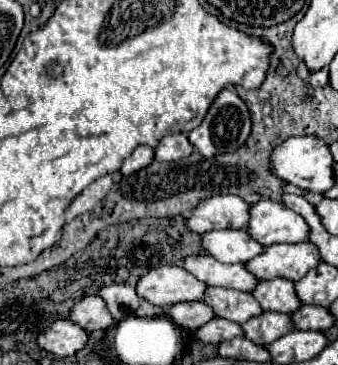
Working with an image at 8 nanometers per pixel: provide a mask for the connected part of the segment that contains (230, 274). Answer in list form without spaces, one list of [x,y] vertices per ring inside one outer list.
[[[211,255],[187,257],[183,267],[207,285],[231,287],[239,291],[253,291],[255,285],[259,283],[259,279],[255,279],[255,275],[251,275],[251,271],[247,271],[243,263],[227,265],[227,263],[219,263]]]

